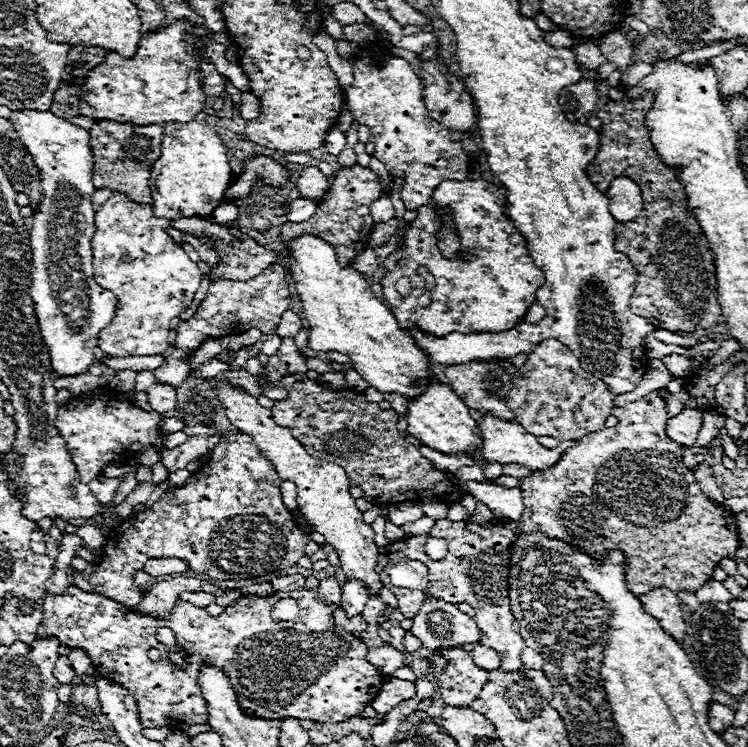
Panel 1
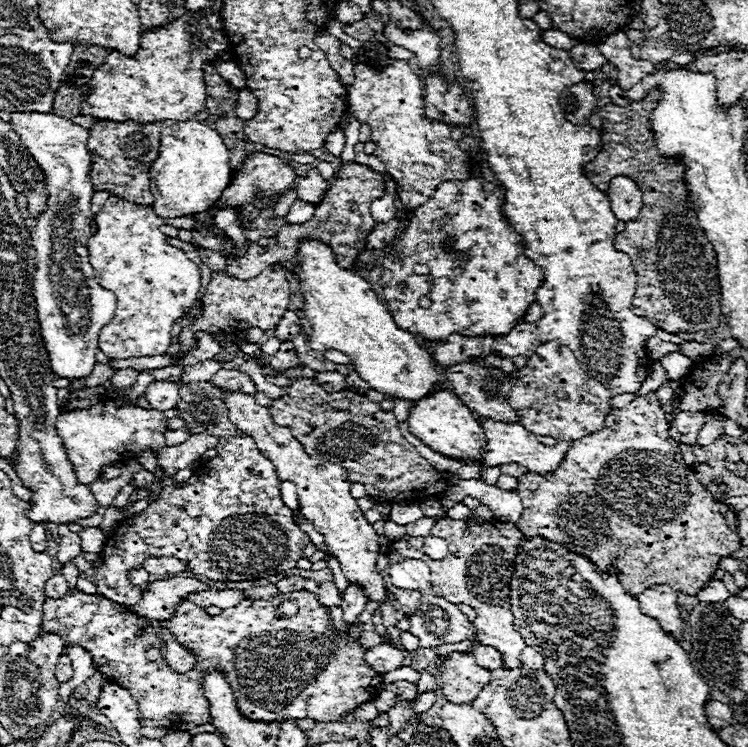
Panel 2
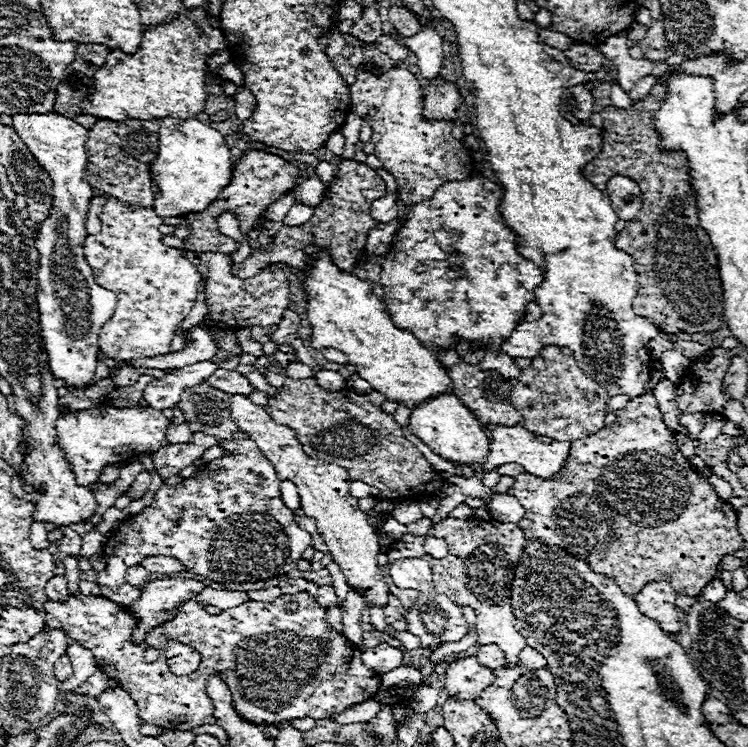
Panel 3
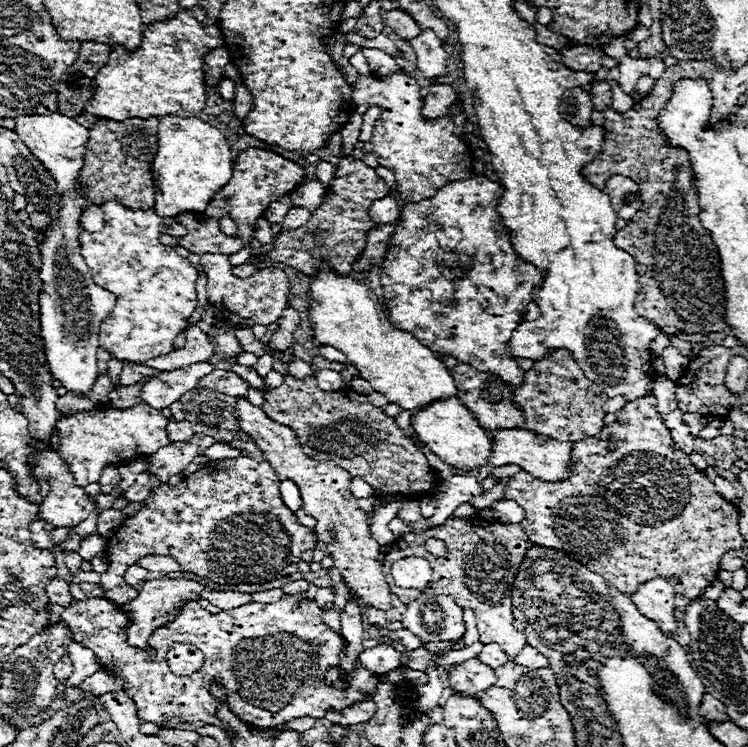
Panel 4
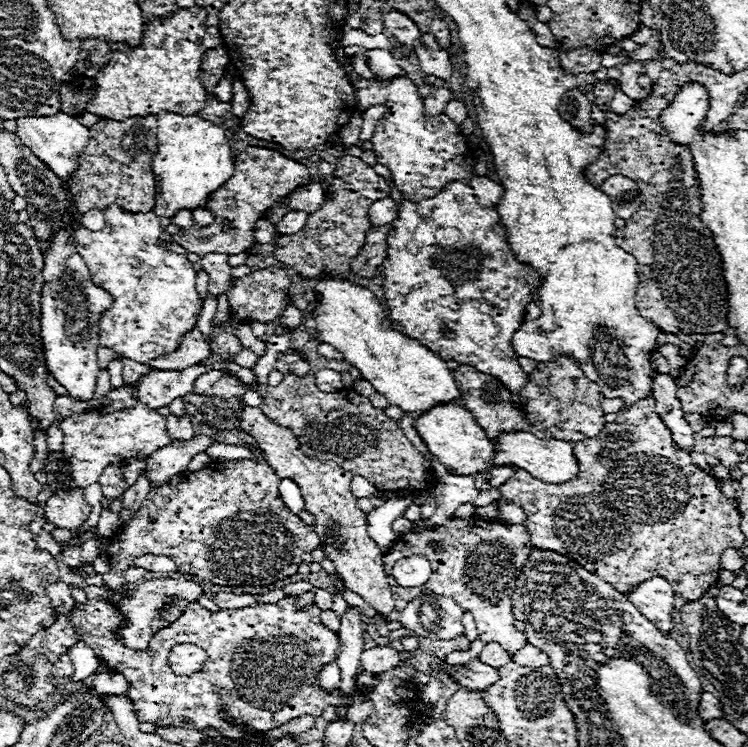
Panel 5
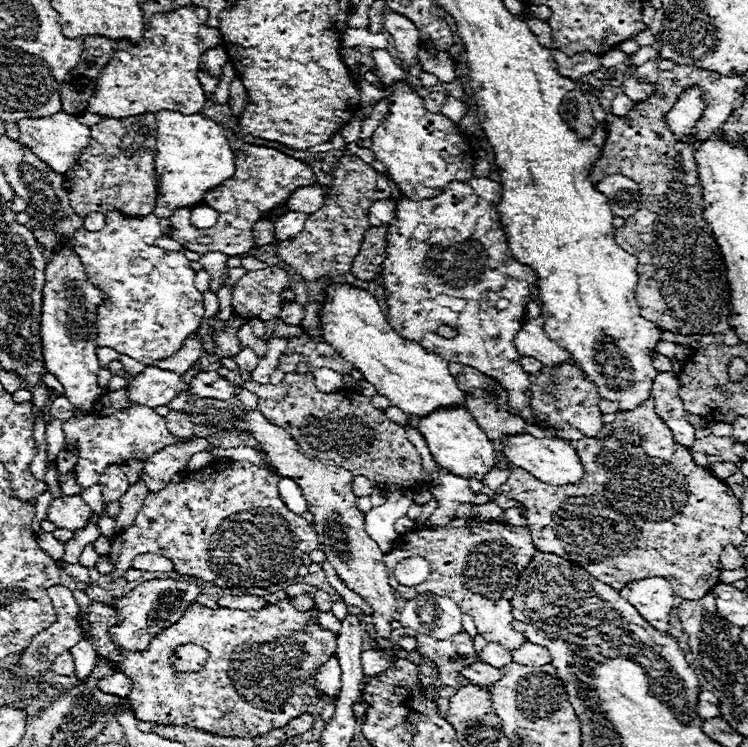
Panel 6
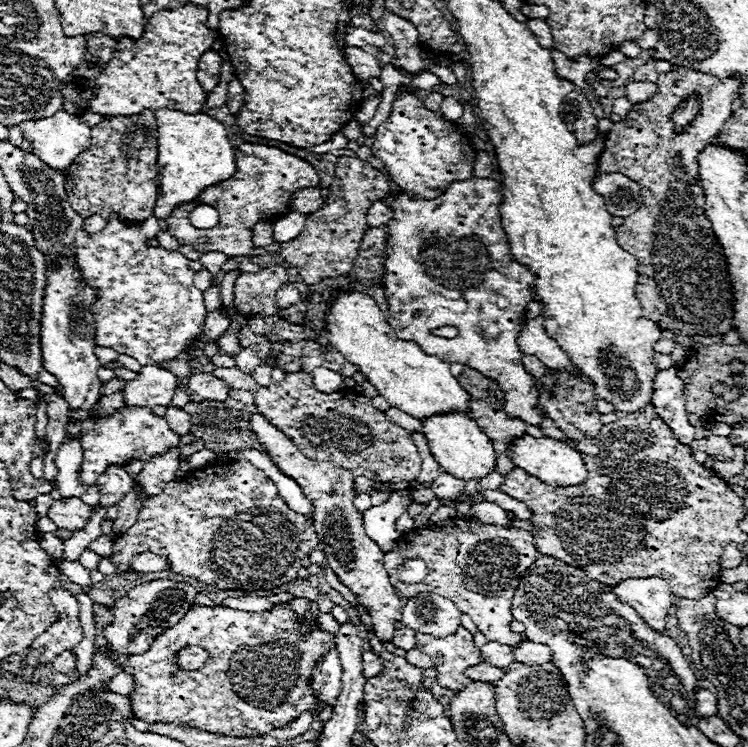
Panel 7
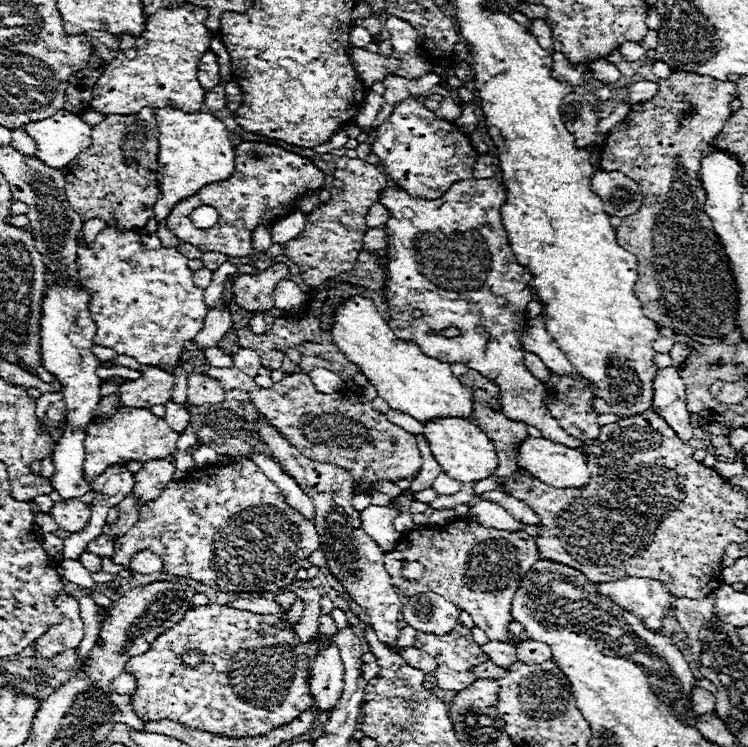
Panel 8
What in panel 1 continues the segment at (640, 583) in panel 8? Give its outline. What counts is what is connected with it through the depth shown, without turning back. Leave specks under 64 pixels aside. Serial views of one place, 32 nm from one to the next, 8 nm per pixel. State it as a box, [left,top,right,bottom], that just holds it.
[638,588,686,642]

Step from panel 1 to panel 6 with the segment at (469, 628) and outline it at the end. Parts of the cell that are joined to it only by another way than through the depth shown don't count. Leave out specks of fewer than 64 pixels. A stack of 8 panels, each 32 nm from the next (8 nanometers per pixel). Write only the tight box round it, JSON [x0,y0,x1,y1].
[400,592,462,640]

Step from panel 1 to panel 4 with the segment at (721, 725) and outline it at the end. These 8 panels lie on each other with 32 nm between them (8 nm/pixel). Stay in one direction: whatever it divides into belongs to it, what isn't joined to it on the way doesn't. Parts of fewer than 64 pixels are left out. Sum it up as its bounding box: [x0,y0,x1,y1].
[700,694,728,722]

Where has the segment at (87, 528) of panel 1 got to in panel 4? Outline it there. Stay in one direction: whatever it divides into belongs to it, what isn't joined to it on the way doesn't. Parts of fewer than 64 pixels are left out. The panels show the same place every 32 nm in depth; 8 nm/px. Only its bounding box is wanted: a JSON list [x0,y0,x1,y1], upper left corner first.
[80,532,106,560]

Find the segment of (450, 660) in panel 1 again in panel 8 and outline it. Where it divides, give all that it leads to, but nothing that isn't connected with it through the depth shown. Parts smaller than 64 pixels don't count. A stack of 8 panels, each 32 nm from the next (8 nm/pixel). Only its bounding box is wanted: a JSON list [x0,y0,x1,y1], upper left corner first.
[470,660,506,680]

